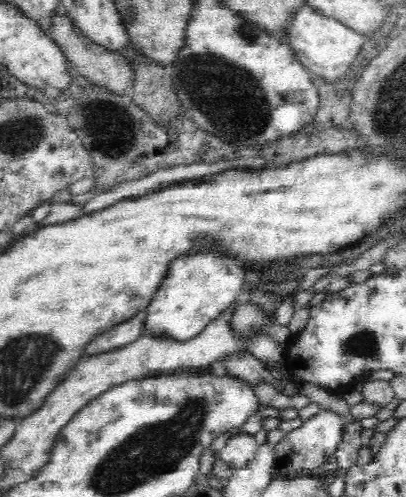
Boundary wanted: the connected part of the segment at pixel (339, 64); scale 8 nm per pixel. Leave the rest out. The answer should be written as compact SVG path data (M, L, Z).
M302 3L293 10L288 20L284 39L290 45L298 62L314 72L314 76L328 81L337 81L345 73L348 65L358 56L364 35L347 28L344 24L323 16L308 3Z

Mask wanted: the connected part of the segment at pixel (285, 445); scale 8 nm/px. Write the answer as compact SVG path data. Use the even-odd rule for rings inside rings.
M322 410L311 416L301 428L286 434L283 440L276 444L276 464L272 476L278 477L279 474L292 476L298 472L316 473L321 470L321 467L334 457L346 426L342 416L336 414L334 410Z

